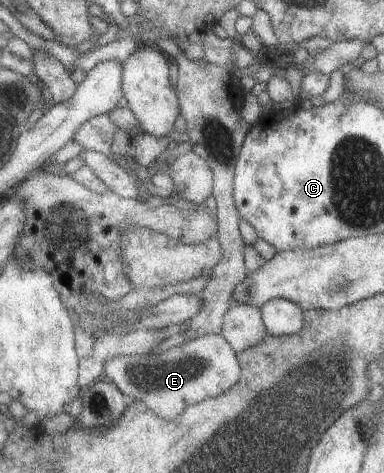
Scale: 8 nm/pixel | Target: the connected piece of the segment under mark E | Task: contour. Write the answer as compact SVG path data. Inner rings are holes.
M206 334L183 340L156 356L117 355L105 360L100 379L112 382L119 392L143 403L163 420L177 418L185 408L231 388L239 378L240 366L234 350L223 337Z

